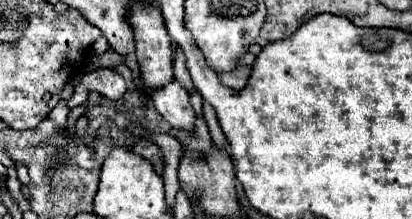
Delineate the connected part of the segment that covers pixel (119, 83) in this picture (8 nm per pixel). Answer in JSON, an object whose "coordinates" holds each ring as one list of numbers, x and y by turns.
{"coordinates":[[98,68,82,76,72,98,86,98,88,92,98,92,108,100,118,100,126,92,126,80,112,68]]}

